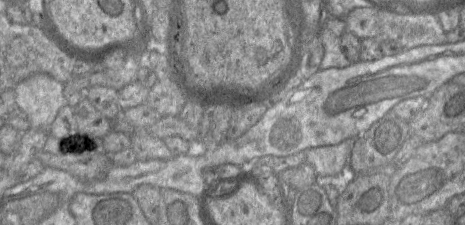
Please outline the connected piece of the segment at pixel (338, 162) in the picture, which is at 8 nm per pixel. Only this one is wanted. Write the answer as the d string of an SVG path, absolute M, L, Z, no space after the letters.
M355 138L339 144L307 149L306 162L311 164L320 180L337 180L348 175L348 162Z

